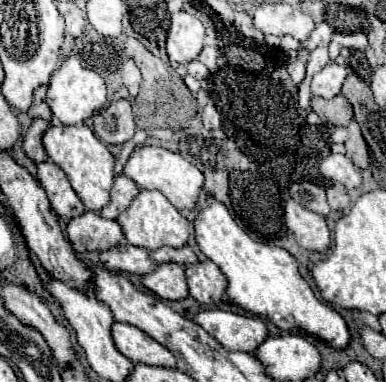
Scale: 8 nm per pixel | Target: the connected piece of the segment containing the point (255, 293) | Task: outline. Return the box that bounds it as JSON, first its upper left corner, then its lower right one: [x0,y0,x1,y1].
[193,200,351,350]

